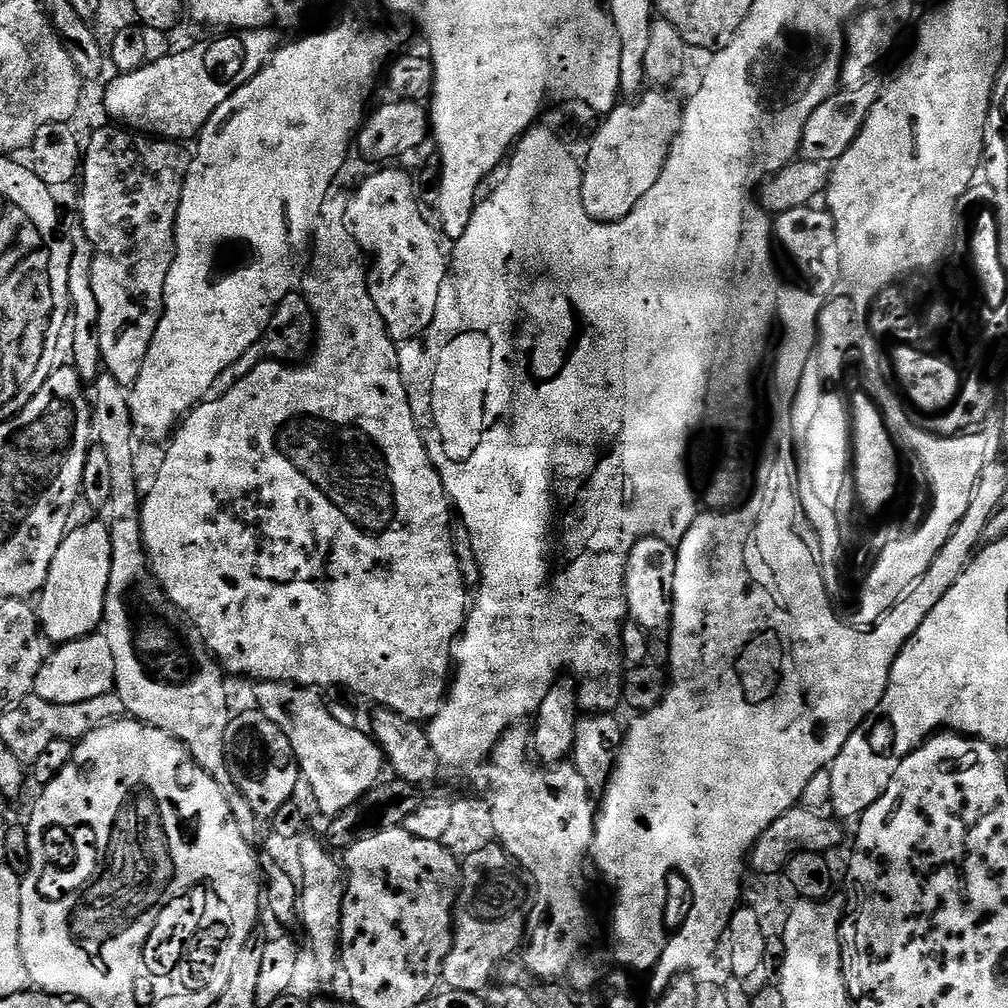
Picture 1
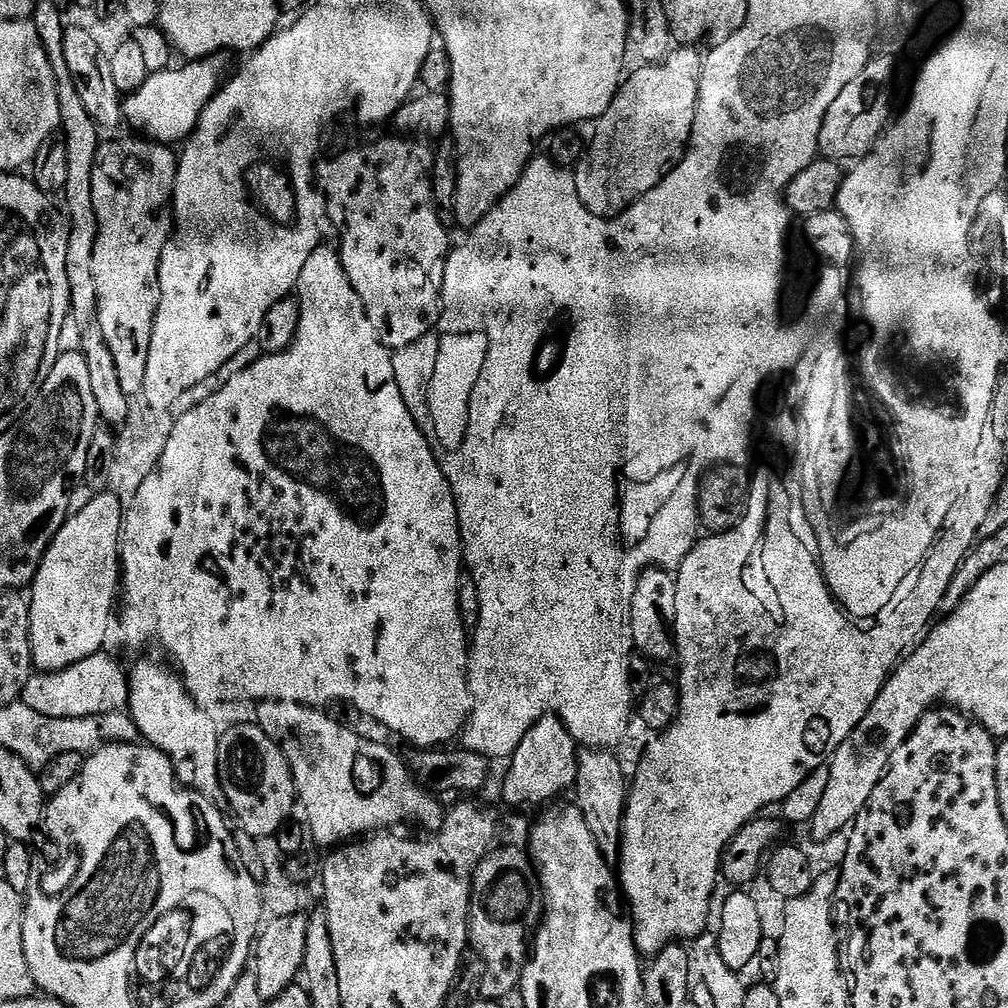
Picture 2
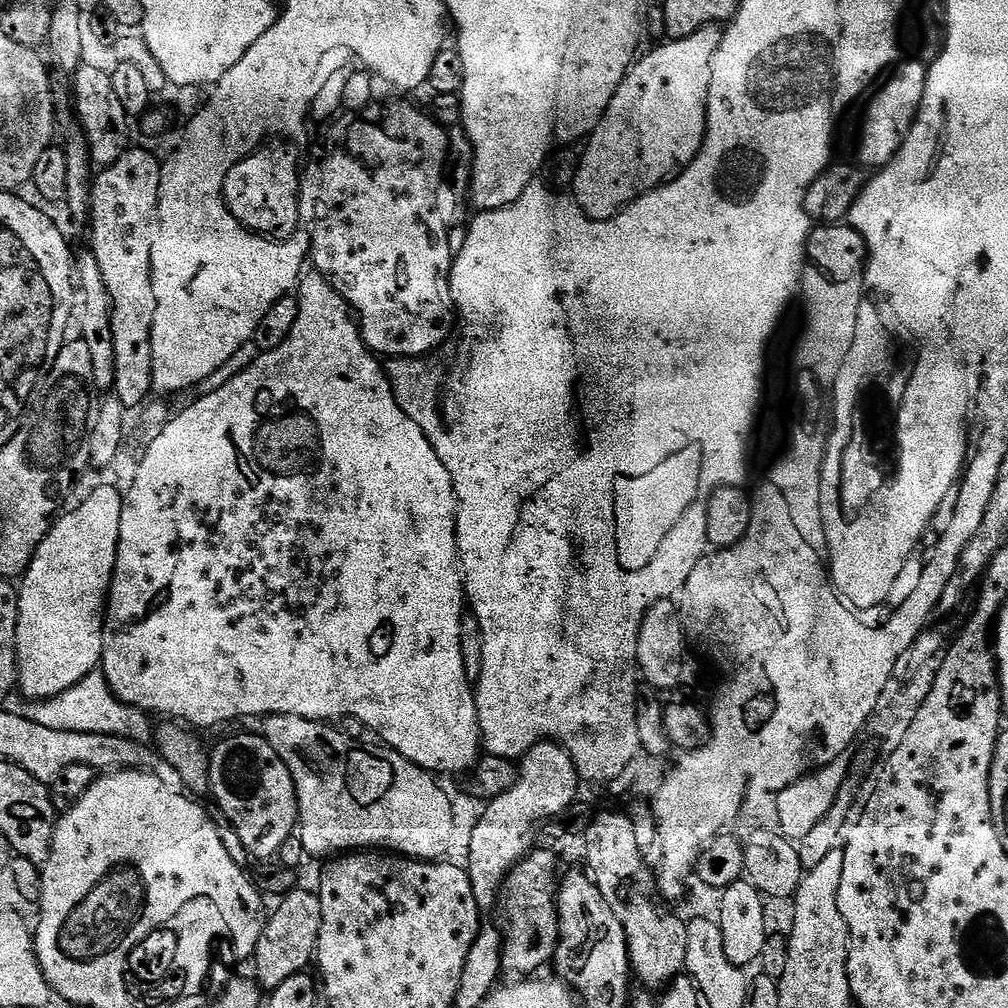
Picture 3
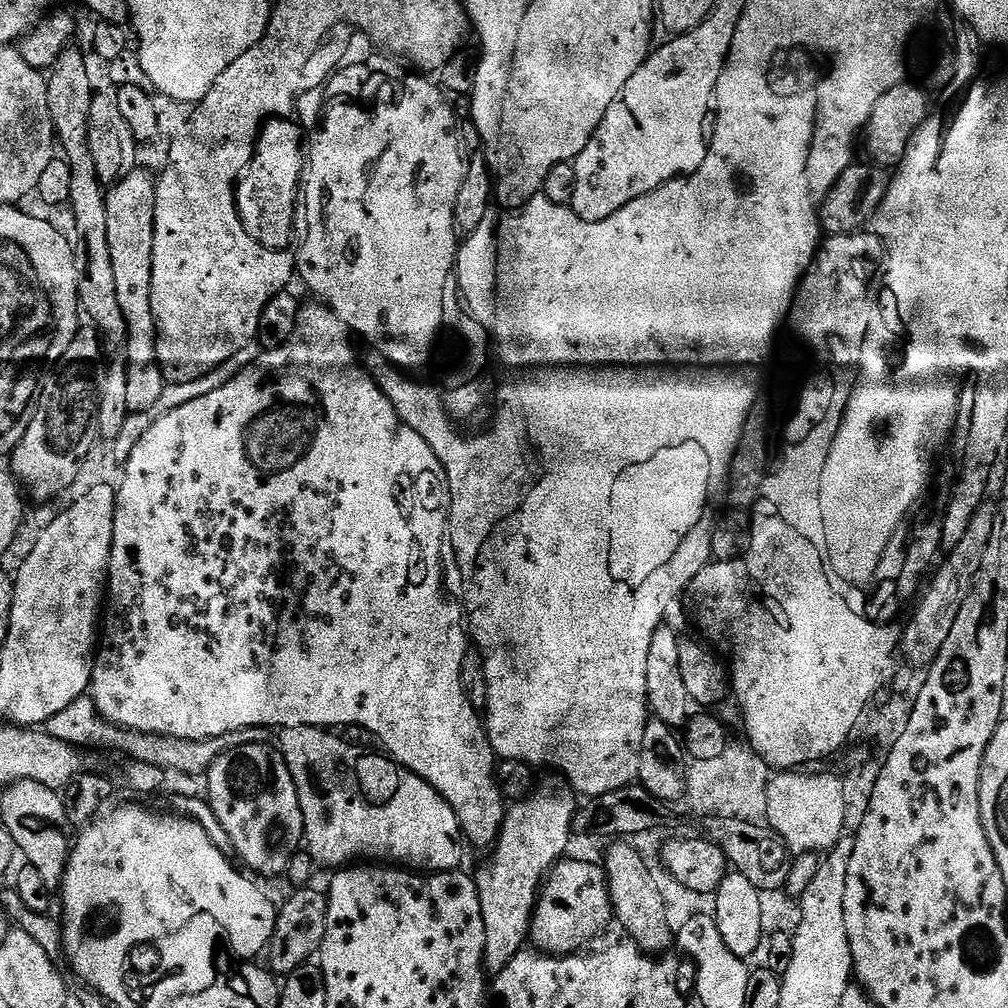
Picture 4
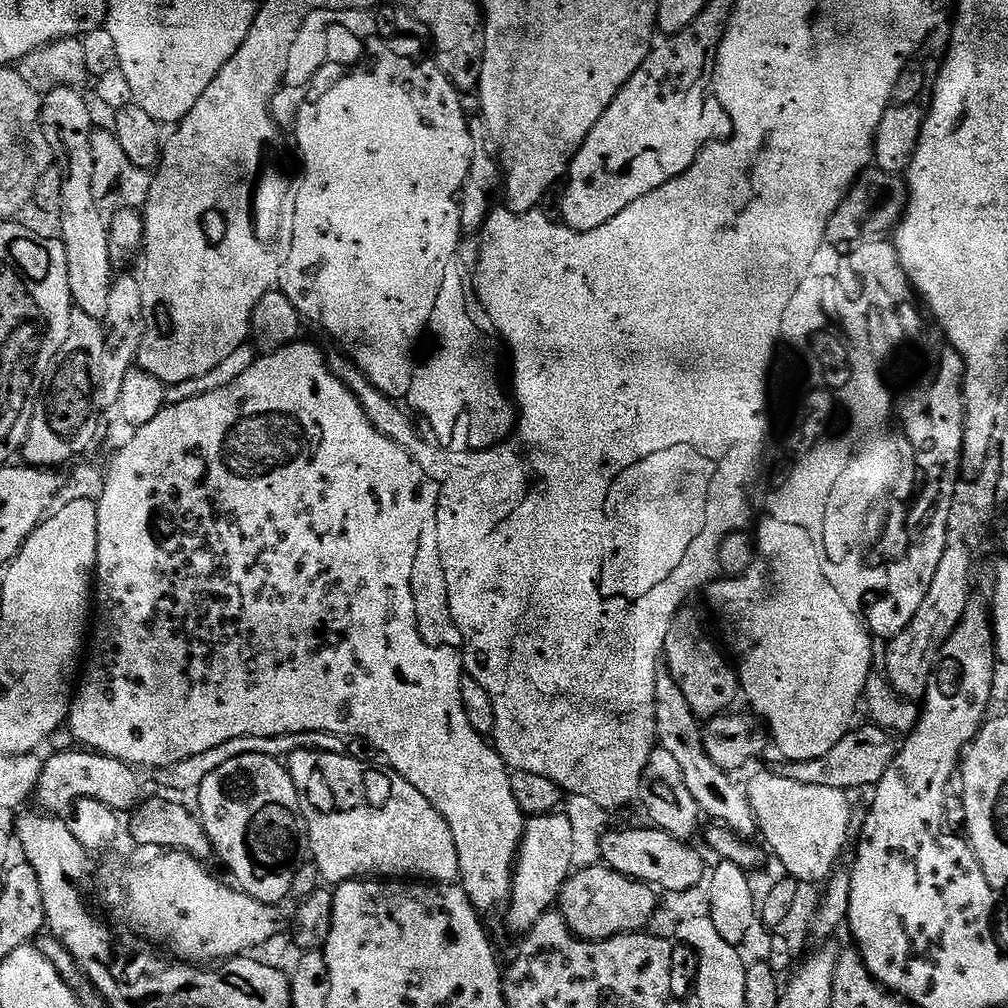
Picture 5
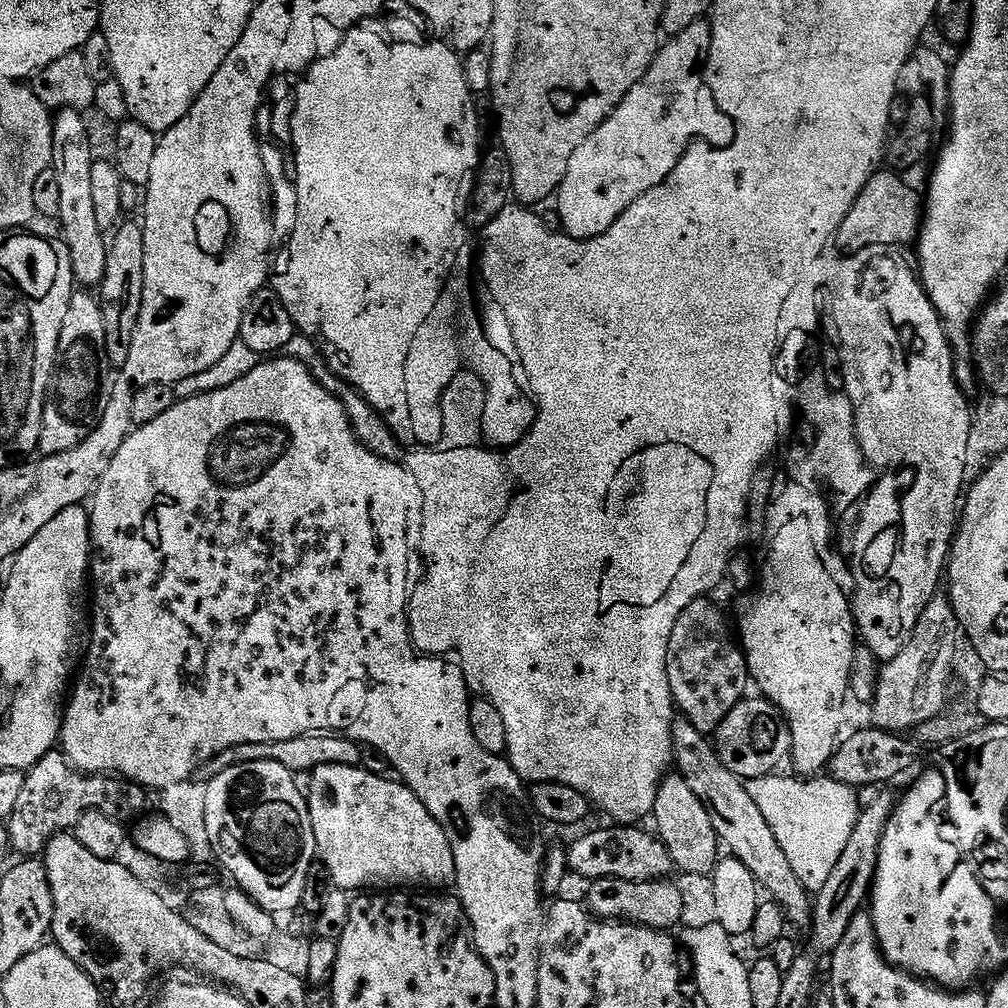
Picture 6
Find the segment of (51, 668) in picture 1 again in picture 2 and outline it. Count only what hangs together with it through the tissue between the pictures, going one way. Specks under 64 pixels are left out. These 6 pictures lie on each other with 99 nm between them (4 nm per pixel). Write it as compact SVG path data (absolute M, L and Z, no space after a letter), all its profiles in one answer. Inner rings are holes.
M104 650L96 652L90 658L82 658L82 662L74 662L74 666L64 670L34 674L30 682L26 682L22 703L30 706L30 710L38 710L38 714L46 714L46 718L86 718L94 714L125 711L129 707L130 680L126 672L120 669L119 662L106 653Z

